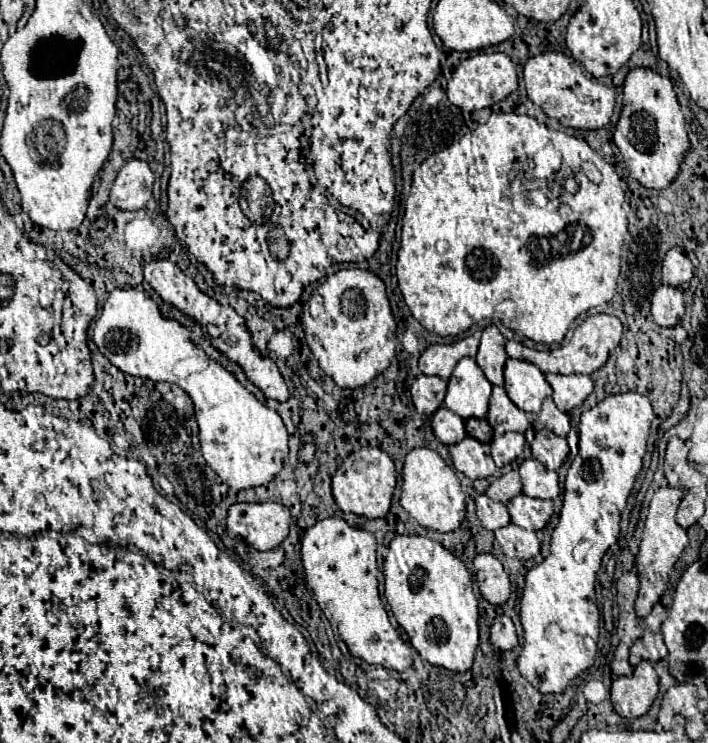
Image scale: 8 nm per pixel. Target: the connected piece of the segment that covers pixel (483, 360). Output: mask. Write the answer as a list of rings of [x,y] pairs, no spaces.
[[[488,326],[482,332],[476,364],[482,368],[484,376],[490,384],[504,386],[504,364],[508,360],[508,354],[504,350],[504,336],[498,332],[496,326]]]

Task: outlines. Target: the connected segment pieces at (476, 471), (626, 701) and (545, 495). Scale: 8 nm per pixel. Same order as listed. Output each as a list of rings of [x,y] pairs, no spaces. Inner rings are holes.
[[[466,436],[462,442],[450,446],[450,456],[452,456],[454,468],[470,480],[488,478],[488,476],[496,474],[496,470],[498,470],[490,456],[490,448],[470,436]]]
[[[640,662],[632,676],[620,676],[612,682],[610,698],[614,710],[622,718],[640,718],[644,716],[654,698],[658,696],[658,674],[650,662]]]
[[[526,460],[520,466],[524,494],[542,500],[556,500],[560,496],[558,474],[544,468],[538,460]]]

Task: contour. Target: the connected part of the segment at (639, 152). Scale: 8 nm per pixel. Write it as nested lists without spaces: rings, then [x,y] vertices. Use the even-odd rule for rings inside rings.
[[[649,68],[630,70],[624,84],[624,108],[630,112],[630,130],[626,140],[616,142],[632,178],[644,188],[664,190],[676,178],[684,154],[690,148],[684,114],[678,106],[672,80]]]

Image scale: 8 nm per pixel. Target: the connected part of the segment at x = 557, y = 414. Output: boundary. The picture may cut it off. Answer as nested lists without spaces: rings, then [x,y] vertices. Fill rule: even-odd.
[[[546,398],[546,400],[544,400],[542,410],[540,410],[540,414],[538,414],[538,420],[540,420],[540,424],[542,424],[544,428],[552,430],[556,436],[562,438],[566,438],[572,429],[568,414],[560,412],[560,410],[556,408],[556,404],[552,402],[552,398]]]

